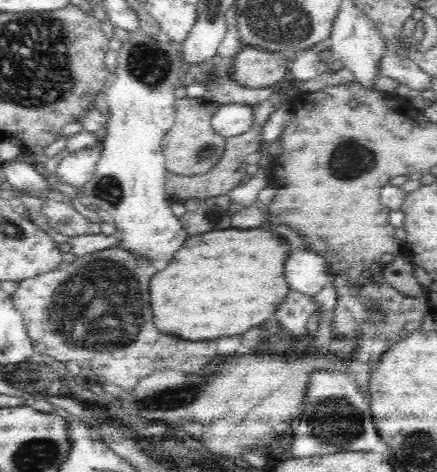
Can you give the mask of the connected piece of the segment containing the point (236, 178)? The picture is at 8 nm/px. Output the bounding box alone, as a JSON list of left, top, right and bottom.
[165,91,300,198]

